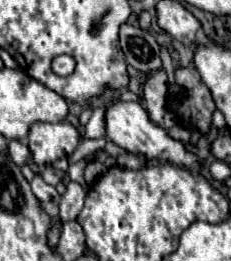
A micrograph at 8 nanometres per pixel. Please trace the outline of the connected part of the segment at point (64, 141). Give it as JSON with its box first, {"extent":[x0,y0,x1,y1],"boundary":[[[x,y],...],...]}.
{"extent":[29,122,81,166],"boundary":[[[37,122],[29,130],[29,150],[37,166],[47,166],[71,154],[77,148],[79,140],[81,140],[79,132],[67,122],[57,124]]]}

